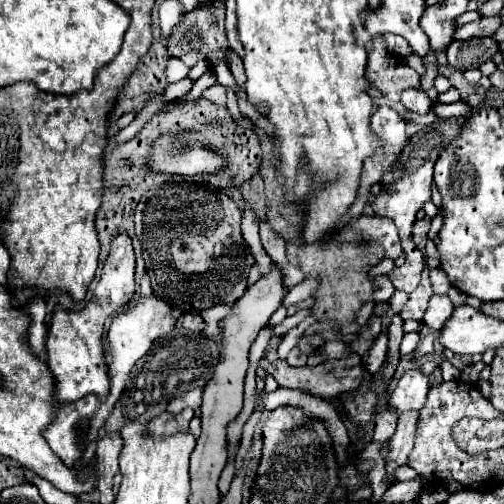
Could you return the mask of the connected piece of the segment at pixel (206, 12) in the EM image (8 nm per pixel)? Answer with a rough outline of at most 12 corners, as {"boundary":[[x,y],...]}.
{"boundary":[[225,7],[185,13],[169,55],[193,67],[227,61]]}

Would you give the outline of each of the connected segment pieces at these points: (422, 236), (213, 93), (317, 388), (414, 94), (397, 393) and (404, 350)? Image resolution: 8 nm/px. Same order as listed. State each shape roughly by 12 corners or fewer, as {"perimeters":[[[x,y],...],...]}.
{"perimeters":[[[429,217],[415,221],[413,243],[421,253],[425,253]],[[217,85],[203,91],[203,97],[225,105],[225,87]],[[363,357],[289,367],[273,361],[265,371],[279,387],[315,397],[355,391],[365,377]],[[421,89],[403,91],[401,103],[419,115],[429,113],[431,101]],[[409,369],[391,393],[397,413],[419,411],[429,377]],[[405,333],[400,356],[413,353],[420,342],[420,334]]]}

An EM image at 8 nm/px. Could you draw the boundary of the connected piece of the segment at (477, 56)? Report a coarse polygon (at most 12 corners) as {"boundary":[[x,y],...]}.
{"boundary":[[493,37],[453,41],[447,61],[465,73],[493,59]]}

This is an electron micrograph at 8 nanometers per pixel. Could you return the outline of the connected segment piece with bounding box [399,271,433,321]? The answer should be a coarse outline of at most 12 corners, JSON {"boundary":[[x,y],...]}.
{"boundary":[[423,271],[419,287],[399,315],[421,321],[433,289],[429,273]]}

